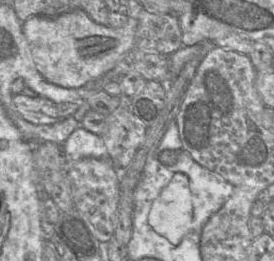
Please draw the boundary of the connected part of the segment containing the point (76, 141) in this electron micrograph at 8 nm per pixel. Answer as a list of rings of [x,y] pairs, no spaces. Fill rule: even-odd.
[[[79,127],[71,133],[62,145],[62,149],[66,160],[108,159],[107,148],[102,138],[83,127]]]

